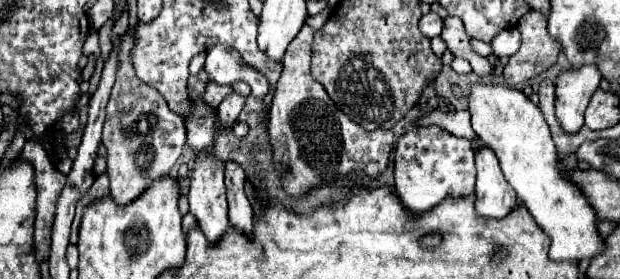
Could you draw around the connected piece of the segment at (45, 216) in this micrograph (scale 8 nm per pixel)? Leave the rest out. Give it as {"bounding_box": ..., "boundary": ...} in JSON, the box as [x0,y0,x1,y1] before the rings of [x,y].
{"bounding_box":[22,140,66,262],"boundary":[[[28,140],[22,148],[22,158],[34,164],[34,182],[38,188],[34,248],[36,248],[38,262],[42,262],[50,254],[50,234],[52,234],[56,202],[62,186],[66,184],[66,176],[56,170],[56,166],[52,164],[50,156],[46,154],[40,142]]]}

